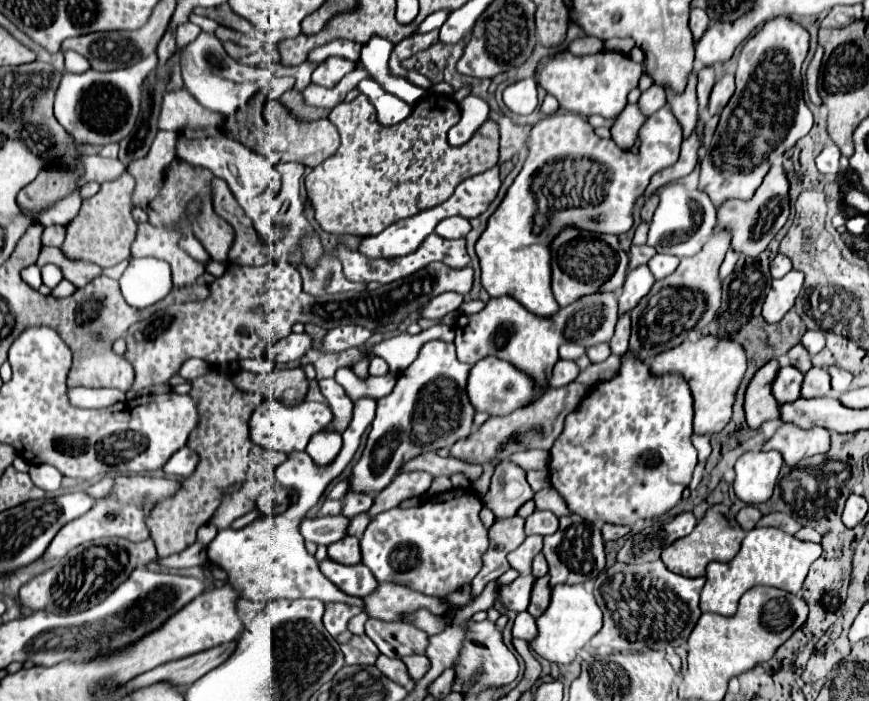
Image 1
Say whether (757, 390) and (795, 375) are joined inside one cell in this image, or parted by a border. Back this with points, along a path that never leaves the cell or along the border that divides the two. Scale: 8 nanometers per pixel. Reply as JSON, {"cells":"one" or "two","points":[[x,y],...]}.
{"cells":"two","points":[[780,405],[775,400],[771,386],[774,384],[774,379],[782,363]]}

